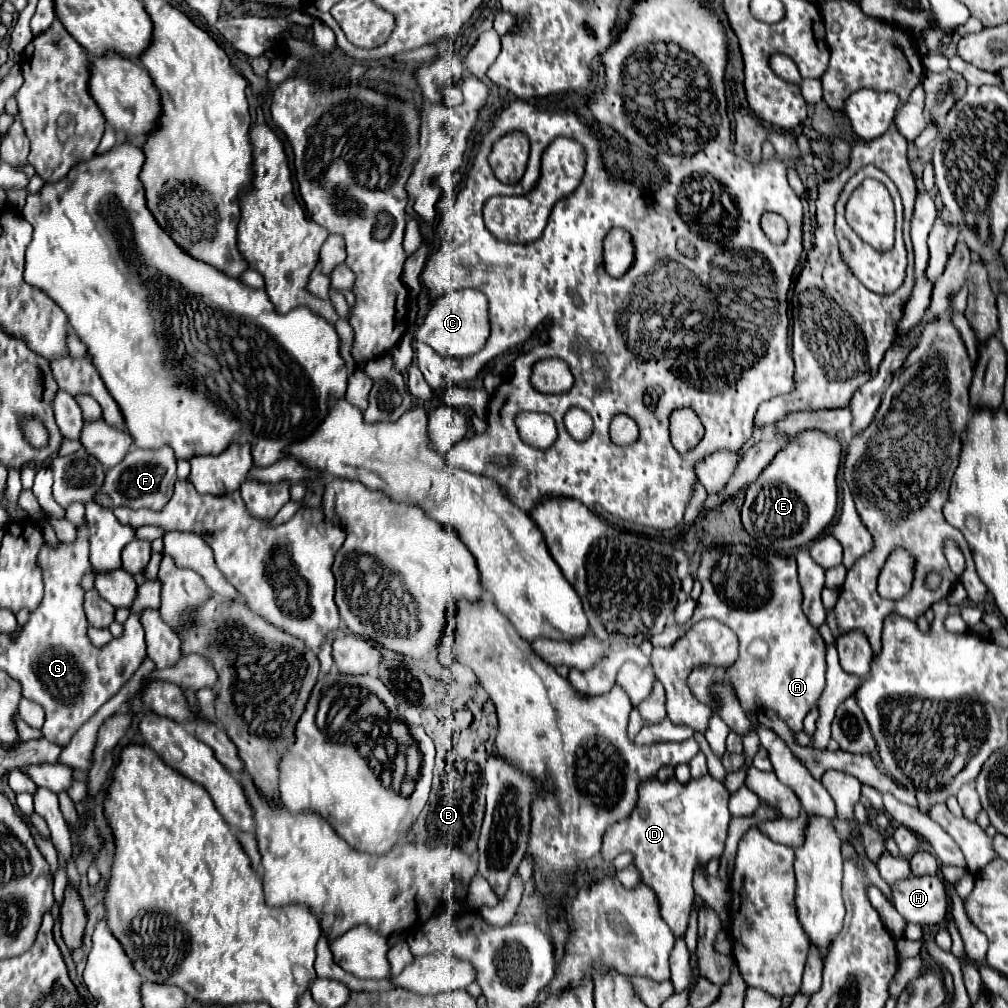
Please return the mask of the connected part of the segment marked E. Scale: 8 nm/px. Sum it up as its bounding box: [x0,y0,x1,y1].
[741,430,841,552]

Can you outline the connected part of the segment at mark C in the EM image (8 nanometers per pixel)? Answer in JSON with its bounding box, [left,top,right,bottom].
[411,290,489,354]

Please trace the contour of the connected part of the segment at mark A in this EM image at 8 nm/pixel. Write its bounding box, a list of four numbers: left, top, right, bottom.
[651,544,825,732]

